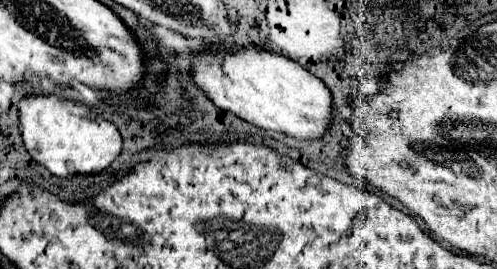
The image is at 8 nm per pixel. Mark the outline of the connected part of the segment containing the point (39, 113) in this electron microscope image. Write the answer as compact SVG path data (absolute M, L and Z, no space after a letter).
M25 95L19 105L21 137L29 155L53 175L65 179L77 173L99 173L119 157L123 141L117 127L101 115L91 117L91 107L57 95Z

